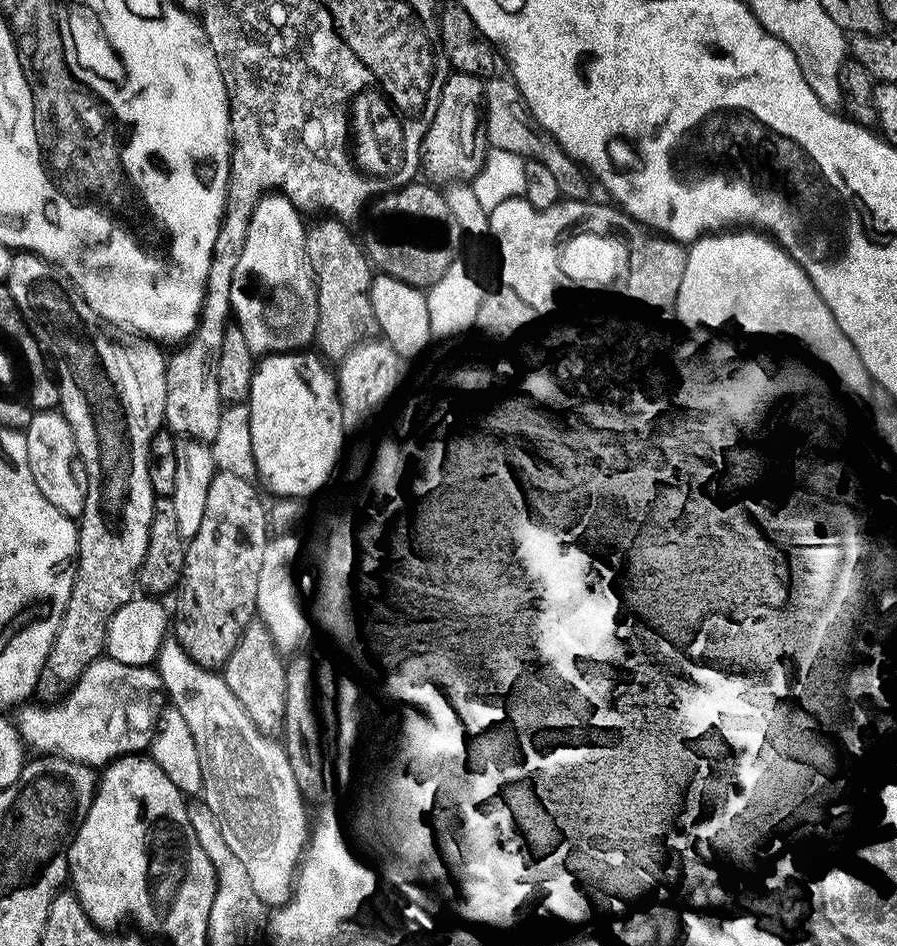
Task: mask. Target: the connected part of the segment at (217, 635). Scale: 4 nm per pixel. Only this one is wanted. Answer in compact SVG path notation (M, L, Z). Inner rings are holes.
M219 470L212 475L198 534L187 541L182 552L184 565L180 568L180 582L174 592L176 613L173 611L170 616L170 632L190 659L209 670L223 669L234 646L238 646L244 627L256 616L258 566L262 566L262 550L266 550L270 536L266 531L265 501L260 501L257 485L251 482L247 476Z

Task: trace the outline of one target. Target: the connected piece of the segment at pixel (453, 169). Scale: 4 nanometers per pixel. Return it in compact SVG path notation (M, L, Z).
M453 71L447 78L442 81L439 85L438 91L440 93L440 101L438 102L438 110L436 112L431 113L428 128L423 132L422 135L422 164L424 160L424 168L429 172L432 176L437 176L438 179L447 181L449 179L448 172L452 175L452 178L472 178L475 177L476 173L480 170L480 165L482 163L481 153L476 153L476 136L478 140L478 133L482 128L482 101L484 98L484 85L482 83L481 77L479 75L470 73L470 72L457 72Z

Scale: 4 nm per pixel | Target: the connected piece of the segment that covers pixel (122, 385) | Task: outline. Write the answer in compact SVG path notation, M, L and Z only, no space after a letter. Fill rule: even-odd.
M17 251L10 262L10 274L7 281L10 294L14 294L14 302L18 306L18 310L22 314L25 324L28 325L28 331L36 337L41 349L49 357L56 359L56 368L54 364L54 376L58 381L60 389L60 404L59 411L64 413L66 422L72 431L72 437L76 443L76 454L78 464L84 467L84 476L82 472L82 484L84 489L84 513L78 517L78 531L80 541L76 547L76 577L72 580L72 589L70 590L70 602L64 611L64 620L59 624L59 630L56 632L55 641L53 642L50 654L47 655L47 660L43 664L43 669L40 671L39 682L36 684L35 695L44 702L50 702L57 699L65 689L66 683L72 682L83 671L89 661L97 658L98 653L102 648L102 641L105 631L108 626L108 619L117 612L122 606L126 606L126 602L134 599L134 592L138 584L140 567L142 566L142 558L146 552L148 545L148 535L150 534L150 526L152 518L158 508L158 500L150 486L150 474L146 470L146 454L150 442L157 435L156 432L162 428L164 424L164 411L166 410L166 352L163 352L161 345L151 338L145 338L139 334L133 334L131 331L117 328L116 325L108 323L93 310L88 303L82 298L82 294L77 290L76 285L60 271L54 264L49 264L41 256L35 256L33 252Z

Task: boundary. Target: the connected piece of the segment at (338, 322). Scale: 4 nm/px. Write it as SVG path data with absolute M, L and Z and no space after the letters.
M324 218L316 225L309 227L304 233L306 240L306 254L312 267L312 277L316 282L316 298L318 310L318 322L316 323L316 335L314 344L325 357L335 356L340 358L344 353L365 335L369 327L373 327L372 303L370 302L370 290L374 275L373 265L368 262L368 253L354 237L348 233L349 225L343 220Z

